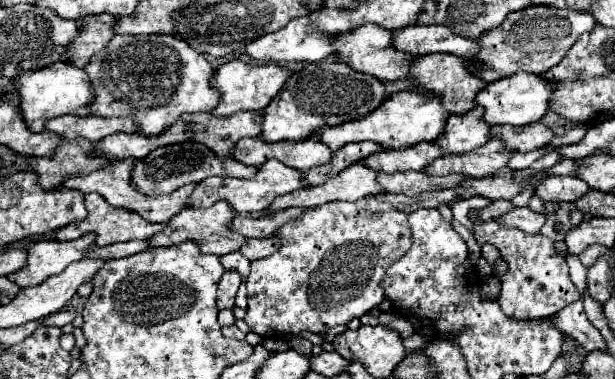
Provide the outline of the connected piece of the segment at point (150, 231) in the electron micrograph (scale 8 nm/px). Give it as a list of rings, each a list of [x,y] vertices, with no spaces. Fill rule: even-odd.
[[[86,194],[86,208],[88,208],[88,218],[76,224],[68,224],[66,228],[60,228],[54,236],[60,242],[72,242],[76,238],[80,238],[82,234],[94,232],[96,234],[96,244],[98,246],[110,246],[116,242],[126,242],[126,240],[138,240],[138,238],[150,238],[154,234],[158,234],[160,230],[166,228],[166,224],[152,224],[146,222],[140,214],[130,212],[130,210],[120,210],[110,206],[100,194]]]

